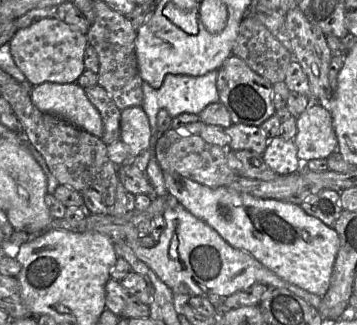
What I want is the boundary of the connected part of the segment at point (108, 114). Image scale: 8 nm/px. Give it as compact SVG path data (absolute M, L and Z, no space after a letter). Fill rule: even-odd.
M95 85L85 88L85 94L101 115L103 122L101 140L106 145L120 140L121 110L116 106L106 90L99 85Z

